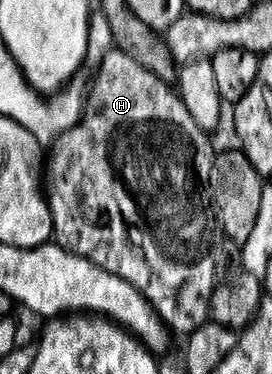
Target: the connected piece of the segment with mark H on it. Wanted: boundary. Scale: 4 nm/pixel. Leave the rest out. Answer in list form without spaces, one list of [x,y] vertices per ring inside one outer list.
[[[116,48],[110,51],[97,70],[97,83],[94,84],[93,91],[87,94],[85,113],[81,122],[52,143],[50,150],[53,151],[50,154],[48,151],[47,154],[47,201],[53,217],[55,242],[64,250],[69,250],[88,262],[94,262],[96,266],[104,266],[107,272],[127,280],[127,284],[135,287],[150,302],[161,321],[174,335],[188,336],[210,321],[209,300],[213,295],[215,283],[218,281],[217,262],[213,259],[212,252],[209,251],[211,214],[207,209],[206,199],[203,197],[203,191],[207,186],[207,176],[213,167],[215,149],[213,150],[212,144],[209,143],[210,135],[201,130],[199,124],[195,124],[195,120],[191,120],[191,112],[187,112],[187,104],[183,104],[180,93],[170,83],[169,87],[159,75],[152,74],[143,63],[136,62],[133,59],[136,57],[132,53]]]

